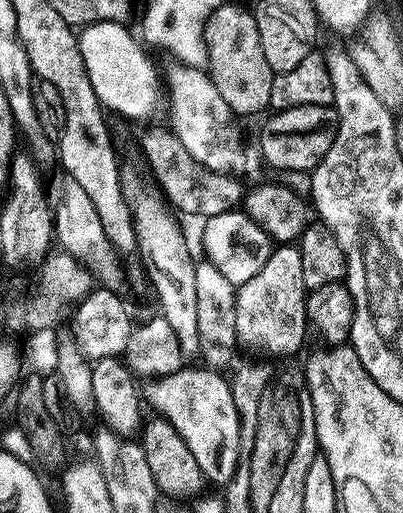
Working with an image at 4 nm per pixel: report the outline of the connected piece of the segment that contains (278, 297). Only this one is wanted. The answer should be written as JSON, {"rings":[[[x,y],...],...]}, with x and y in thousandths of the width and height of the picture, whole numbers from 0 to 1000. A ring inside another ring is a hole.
{"rings":[[[695,476],[638,536],[591,558],[578,600],[581,647],[593,647],[608,671],[653,688],[712,696],[749,676],[767,651],[764,585],[767,565],[752,558],[752,495],[730,476]]]}

